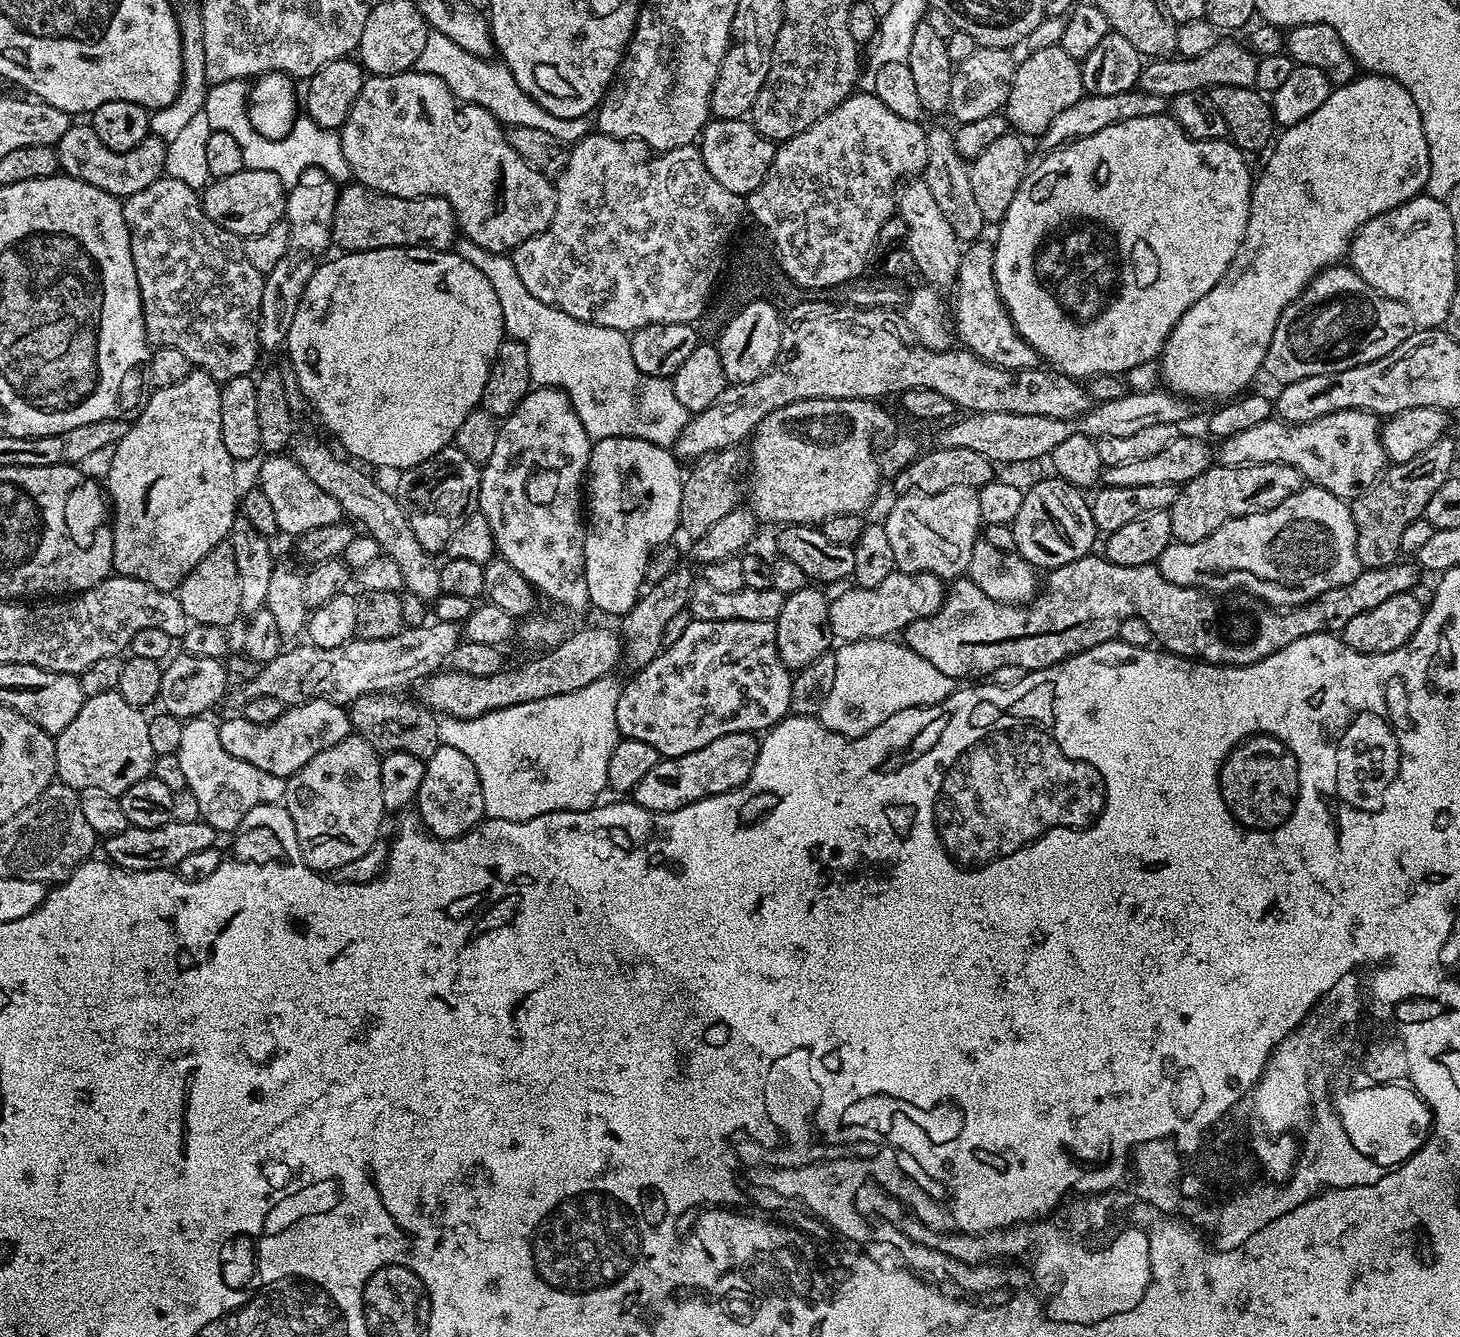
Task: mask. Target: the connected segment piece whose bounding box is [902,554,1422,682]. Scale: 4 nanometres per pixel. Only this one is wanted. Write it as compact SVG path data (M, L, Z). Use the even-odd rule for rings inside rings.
M1089 554L1070 562L1061 568L1053 568L1047 573L1048 585L1027 604L1003 604L994 598L986 598L978 586L967 578L951 581L939 610L926 618L916 620L902 633L903 643L907 644L914 654L926 658L930 666L942 670L942 674L951 680L964 682L967 676L988 678L998 666L1022 666L1028 672L1037 672L1040 668L1053 668L1077 656L1079 652L1090 650L1099 644L1119 637L1120 624L1126 618L1137 616L1150 626L1153 641L1163 651L1185 658L1195 658L1200 662L1219 664L1221 666L1239 666L1253 664L1286 646L1306 638L1310 634L1343 633L1346 622L1357 614L1366 614L1374 606L1394 598L1394 594L1412 592L1419 582L1422 572L1415 563L1397 562L1381 568L1365 568L1346 586L1326 590L1321 596L1299 604L1297 608L1274 608L1255 596L1241 590L1235 594L1209 594L1199 588L1186 588L1170 582L1161 573L1156 564L1146 566L1118 566L1111 564L1100 554Z

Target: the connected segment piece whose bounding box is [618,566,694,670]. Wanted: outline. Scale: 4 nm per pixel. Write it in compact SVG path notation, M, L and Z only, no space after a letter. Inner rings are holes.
M677 566L670 574L666 574L666 578L662 578L662 582L647 585L636 599L635 606L619 617L618 635L622 641L623 667L632 668L631 670L645 668L662 651L662 630L666 630L666 625L670 623L670 618L674 618L674 614L685 611L688 607L694 573L684 567Z

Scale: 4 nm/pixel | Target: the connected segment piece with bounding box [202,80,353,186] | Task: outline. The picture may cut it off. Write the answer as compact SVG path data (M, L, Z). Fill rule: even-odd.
M231 80L230 82L222 82L221 84L213 84L209 87L206 94L206 102L204 103L203 119L208 119L208 128L213 132L225 132L232 135L238 141L238 147L242 150L242 158L246 168L254 170L270 170L274 174L278 174L278 178L282 178L285 186L291 186L302 178L302 174L307 168L320 168L326 173L331 180L337 182L348 182L353 179L350 166L346 162L346 154L342 154L342 142L339 135L333 129L323 128L315 124L306 114L297 115L296 121L293 122L292 128L280 140L271 140L262 134L258 134L258 130L254 130L254 126L248 117L248 90L249 85L242 80Z

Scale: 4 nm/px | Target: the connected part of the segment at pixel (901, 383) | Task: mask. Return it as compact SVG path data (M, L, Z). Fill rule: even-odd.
M828 306L825 312L812 312L809 316L801 318L797 324L792 324L783 329L780 334L780 349L778 350L778 358L774 358L774 362L770 366L770 370L766 370L766 374L762 374L762 378L754 378L754 382L742 382L741 384L729 384L728 387L722 390L722 394L718 394L718 398L709 408L695 413L689 419L688 424L680 431L680 436L677 438L674 445L674 452L681 461L695 462L699 456L705 456L707 452L721 452L724 448L736 448L740 443L747 441L755 432L756 427L762 422L762 418L766 418L774 410L778 410L782 406L790 406L799 400L870 400L875 401L876 396L888 396L891 392L902 394L911 388L925 388L926 390L938 390L938 394L950 398L950 402L956 404L957 409L963 410L965 413L973 412L1005 412L1006 414L1042 414L1042 418L1078 418L1082 414L1086 414L1088 409L1092 407L1094 401L1090 398L1087 387L1079 379L1067 376L1064 372L1049 370L1044 366L1035 368L1000 368L996 364L988 364L982 358L978 358L972 352L967 350L949 350L946 352L934 352L926 350L926 346L922 346L922 342L918 342L918 338L914 338L914 330L910 330L910 326L906 326L903 315L896 310L869 310L867 307L851 307L851 306Z

